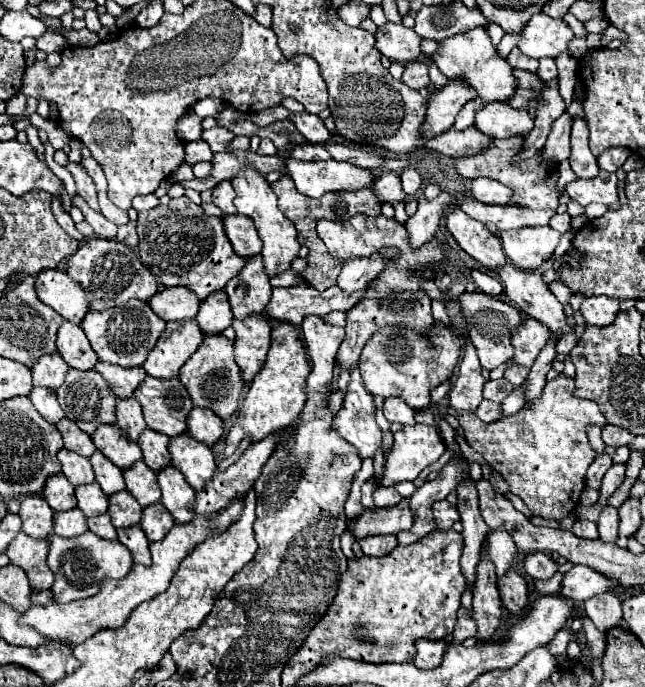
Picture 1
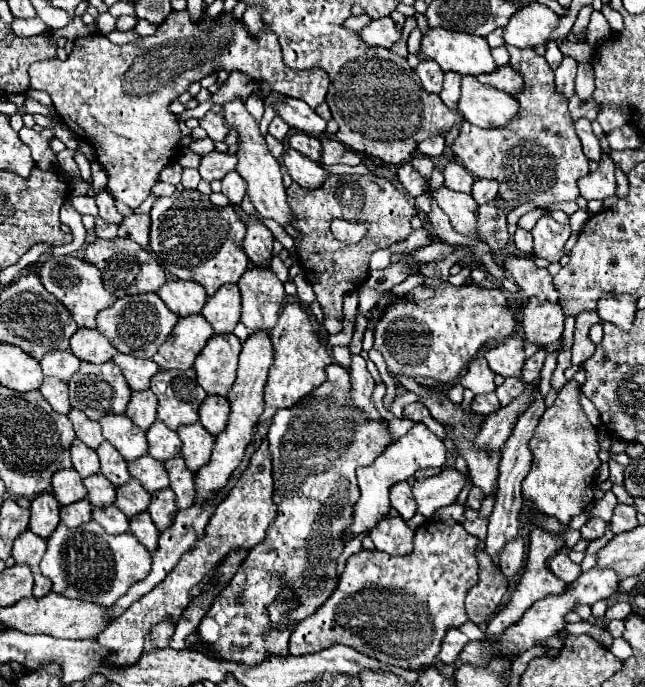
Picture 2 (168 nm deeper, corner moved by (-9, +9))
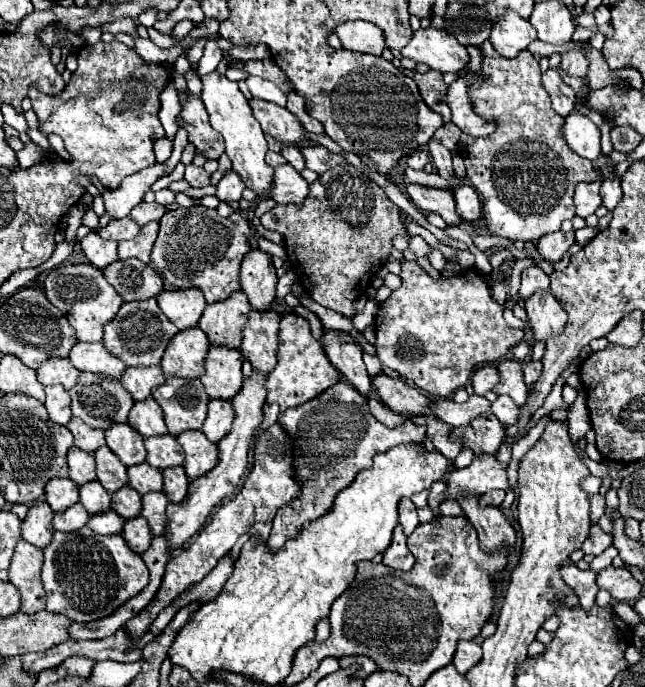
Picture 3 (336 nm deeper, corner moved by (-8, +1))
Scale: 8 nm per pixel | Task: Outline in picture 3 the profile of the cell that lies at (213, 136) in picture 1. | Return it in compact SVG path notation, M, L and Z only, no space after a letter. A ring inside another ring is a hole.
M191 96L191 100L181 102L183 112L191 112L191 122L185 118L179 118L179 126L187 128L189 142L195 144L197 152L203 152L205 158L219 158L225 148L223 148L223 138L211 128L207 120L207 110L203 108L203 102L197 96Z

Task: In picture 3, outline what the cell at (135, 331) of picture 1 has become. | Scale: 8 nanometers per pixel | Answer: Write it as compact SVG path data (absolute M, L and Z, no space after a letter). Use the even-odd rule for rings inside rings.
M151 298L143 302L125 302L103 332L103 346L109 354L117 356L127 366L153 366L159 364L167 342L179 332L179 328L171 324L171 320L157 306L157 300Z

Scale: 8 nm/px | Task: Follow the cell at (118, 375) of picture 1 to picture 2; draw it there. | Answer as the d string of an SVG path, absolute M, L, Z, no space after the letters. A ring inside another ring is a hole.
M116 354L114 362L124 372L124 378L128 380L132 390L148 390L150 378L158 372L158 364L154 360L144 360L128 354Z

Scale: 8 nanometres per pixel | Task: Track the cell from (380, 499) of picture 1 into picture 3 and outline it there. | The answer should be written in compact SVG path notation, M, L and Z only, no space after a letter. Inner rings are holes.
M401 498L401 502L399 502L399 524L403 526L403 532L407 536L419 526L417 508L415 508L415 504L409 498Z

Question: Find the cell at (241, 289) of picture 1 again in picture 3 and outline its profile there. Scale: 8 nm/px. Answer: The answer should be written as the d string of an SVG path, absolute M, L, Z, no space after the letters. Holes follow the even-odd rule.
M269 308L267 312L249 312L247 324L243 326L241 350L251 360L253 368L269 374L277 364L277 344L279 344L279 320L281 316Z

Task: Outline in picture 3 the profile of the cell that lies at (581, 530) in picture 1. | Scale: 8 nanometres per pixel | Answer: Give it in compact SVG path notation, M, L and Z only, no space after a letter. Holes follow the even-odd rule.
M593 524L593 526L591 526L591 532L589 532L587 540L583 542L583 548L581 548L581 550L583 550L585 554L597 556L597 554L601 554L605 548L609 548L611 542L613 542L613 536L607 534L607 532L603 532L597 524Z

